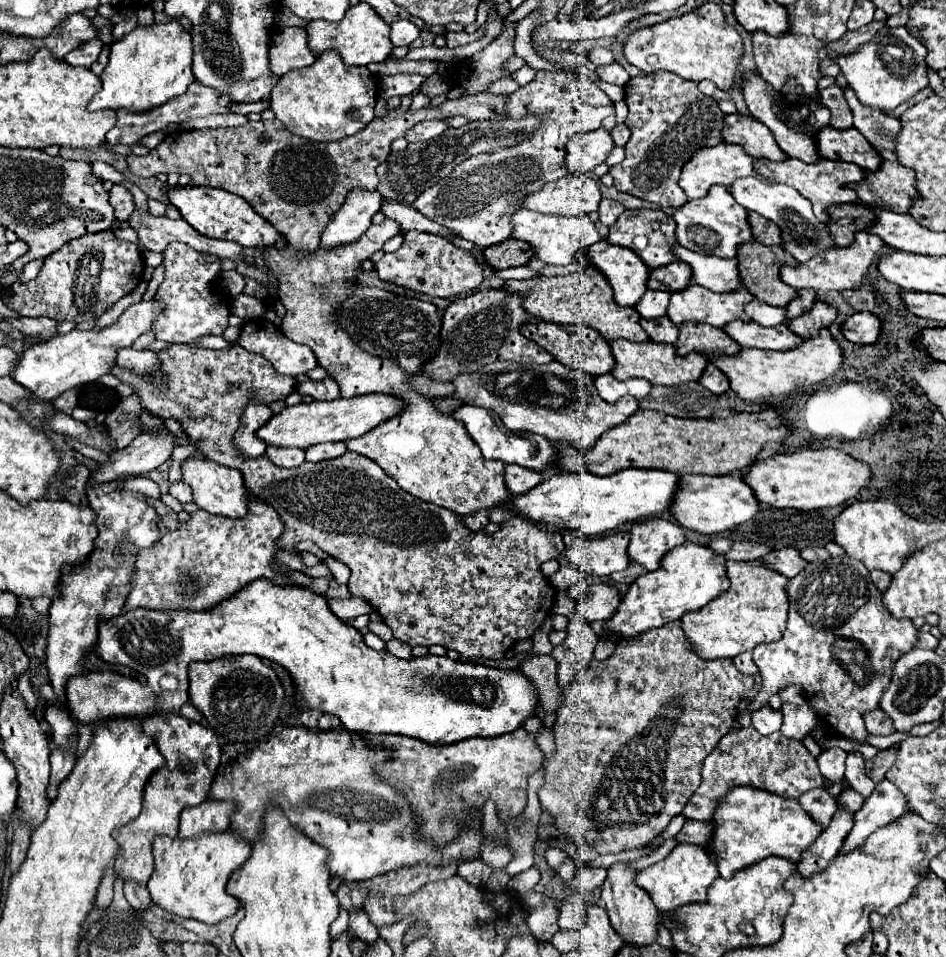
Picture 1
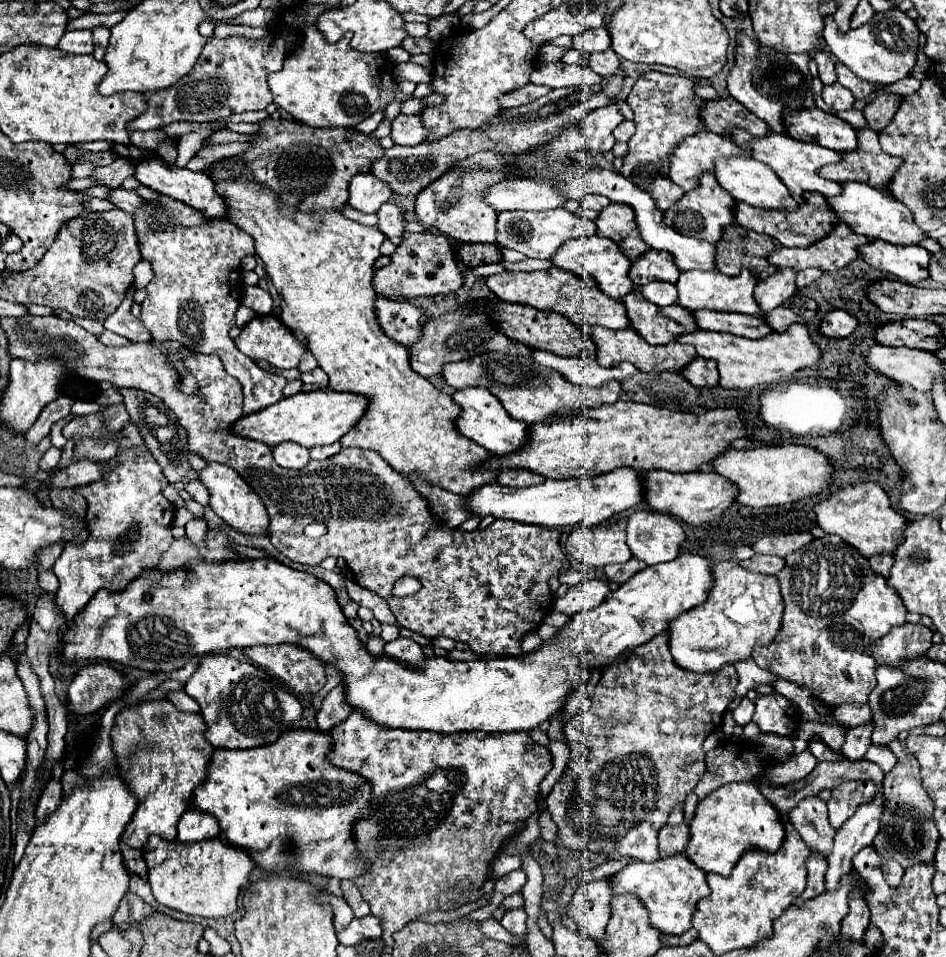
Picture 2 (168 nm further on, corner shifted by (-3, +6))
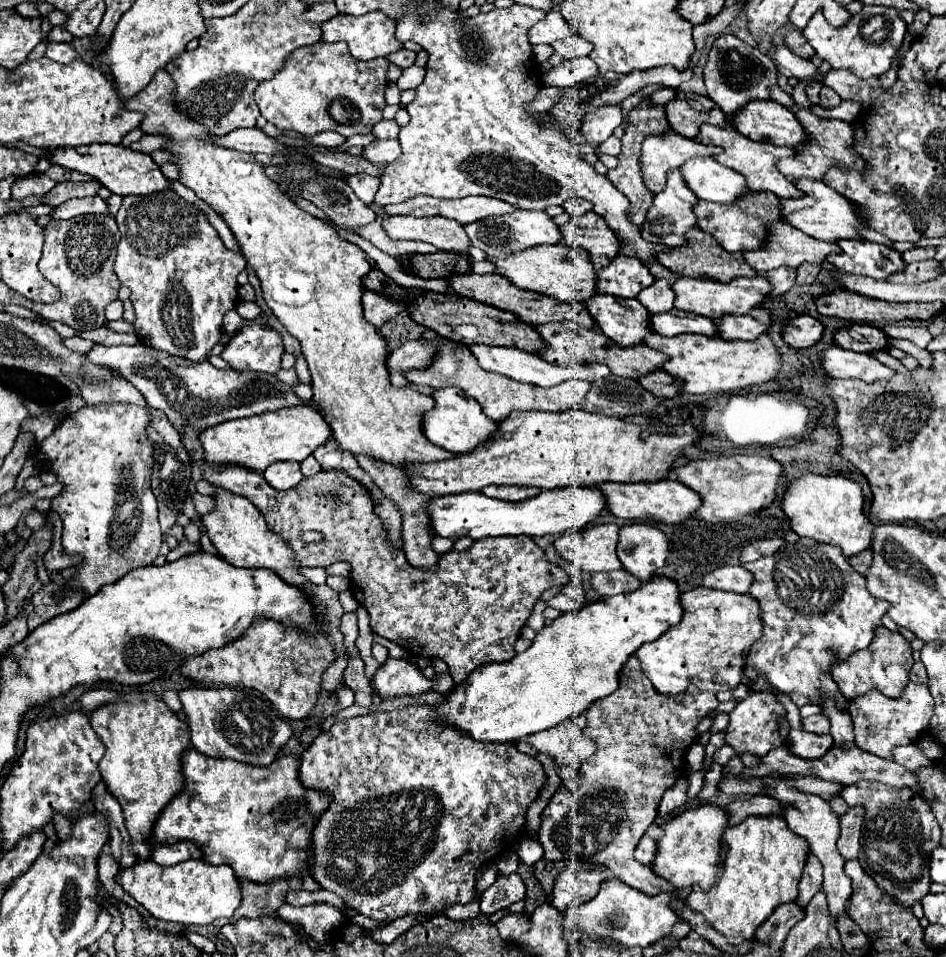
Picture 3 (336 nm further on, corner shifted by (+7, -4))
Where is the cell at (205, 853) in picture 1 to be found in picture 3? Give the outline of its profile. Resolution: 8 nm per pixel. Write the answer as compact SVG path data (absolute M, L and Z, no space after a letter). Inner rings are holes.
M139 860L133 868L121 870L117 882L149 910L157 920L179 924L209 924L221 916L231 918L241 904L241 888L229 866L213 866L203 860L185 860L177 866L157 866L153 860Z

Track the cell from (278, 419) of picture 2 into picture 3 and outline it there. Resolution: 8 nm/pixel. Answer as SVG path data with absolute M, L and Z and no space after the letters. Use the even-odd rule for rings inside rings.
M299 404L293 408L281 408L277 412L263 412L211 426L201 432L201 444L205 450L205 460L213 466L239 464L257 472L265 472L265 468L277 460L305 460L319 446L323 446L329 436L331 428L321 412L309 404Z

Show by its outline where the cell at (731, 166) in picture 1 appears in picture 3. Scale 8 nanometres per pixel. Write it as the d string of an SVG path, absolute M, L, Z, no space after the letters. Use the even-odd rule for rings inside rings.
M669 132L665 136L649 136L645 138L641 152L645 186L653 194L657 194L665 188L667 170L681 168L681 164L685 164L689 158L717 156L717 154L721 154L719 146L705 146L677 132Z

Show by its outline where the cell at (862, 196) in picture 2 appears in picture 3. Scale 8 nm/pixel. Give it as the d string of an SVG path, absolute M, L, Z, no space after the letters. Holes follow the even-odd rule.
M801 178L795 182L801 192L805 192L805 198L799 200L781 200L785 222L791 226L803 230L805 234L825 240L825 242L839 242L839 240L863 240L861 230L865 228L865 222L861 222L861 216L857 214L853 202L849 202L845 196L837 194L831 186L827 186L821 180L807 180Z

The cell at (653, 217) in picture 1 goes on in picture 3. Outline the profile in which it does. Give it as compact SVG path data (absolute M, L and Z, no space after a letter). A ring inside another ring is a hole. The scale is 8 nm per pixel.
M587 212L579 218L569 218L569 222L561 226L561 234L561 244L577 250L585 248L597 268L609 266L609 262L621 252L619 238L613 234L613 230L609 230L605 218L595 212Z

